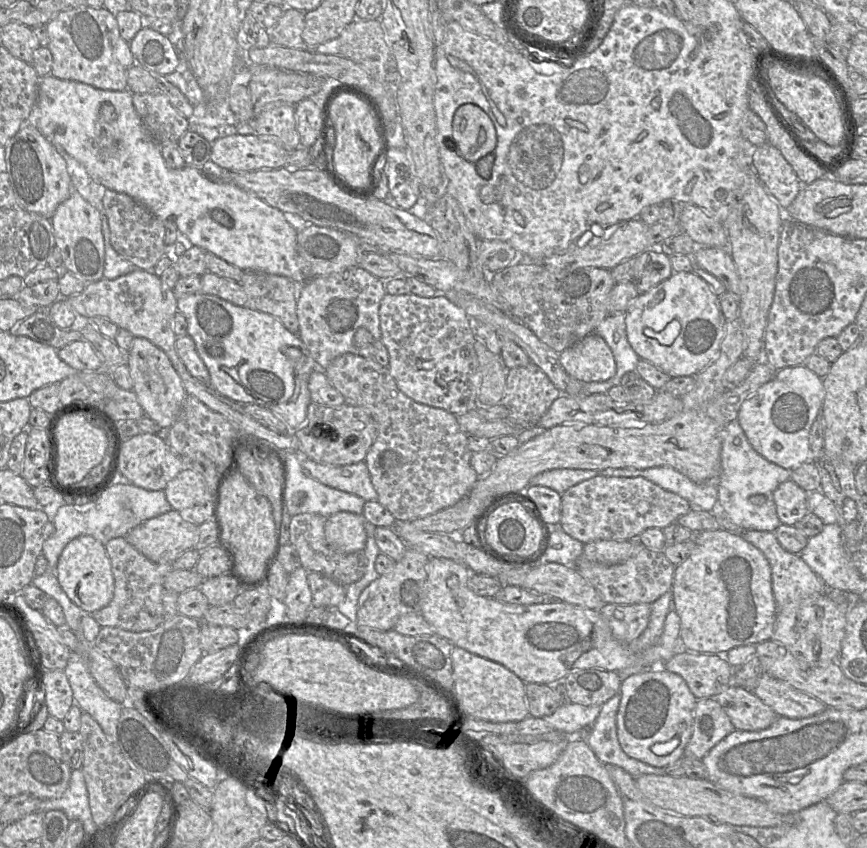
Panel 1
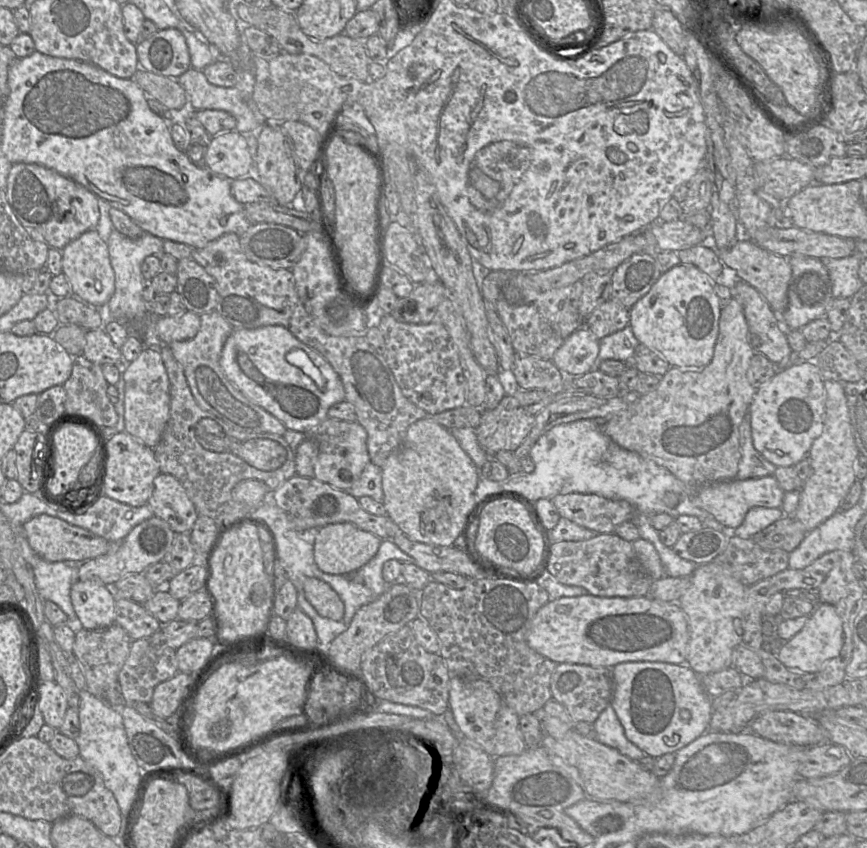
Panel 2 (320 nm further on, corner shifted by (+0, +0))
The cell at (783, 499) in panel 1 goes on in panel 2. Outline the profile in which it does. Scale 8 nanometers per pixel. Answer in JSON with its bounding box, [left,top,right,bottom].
[693,476,785,529]

